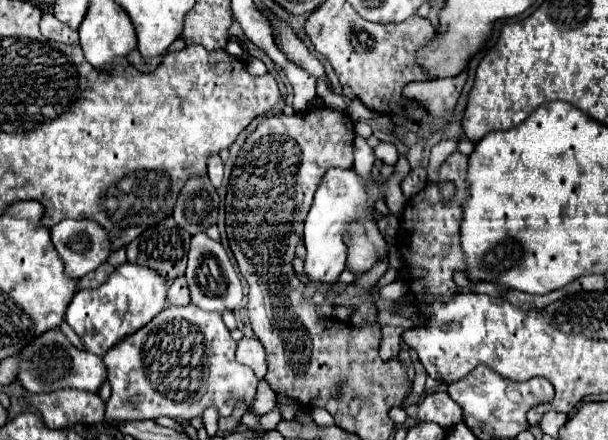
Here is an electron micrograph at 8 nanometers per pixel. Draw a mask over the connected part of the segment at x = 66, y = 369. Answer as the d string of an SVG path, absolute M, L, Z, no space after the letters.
M59 327L49 329L37 339L33 339L29 347L23 347L19 359L21 363L19 363L17 379L29 393L51 393L63 387L75 387L95 393L105 381L105 365L101 363L101 357L73 347Z

